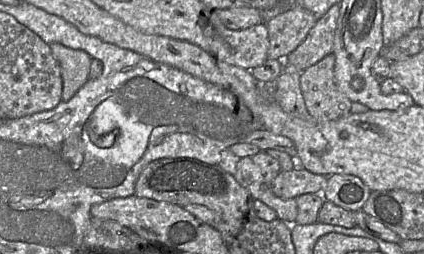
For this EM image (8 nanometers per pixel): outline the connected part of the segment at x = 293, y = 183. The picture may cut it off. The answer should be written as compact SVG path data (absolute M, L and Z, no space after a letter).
M297 166L290 171L280 171L271 183L272 192L282 199L295 199L307 193L322 193L327 177Z

